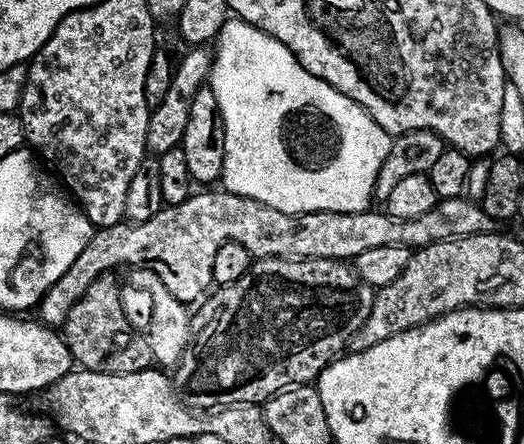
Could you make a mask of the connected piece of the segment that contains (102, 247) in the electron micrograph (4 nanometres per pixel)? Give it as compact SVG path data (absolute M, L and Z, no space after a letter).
M216 188L213 194L193 193L177 206L164 206L150 220L141 222L120 221L113 226L101 226L92 235L92 239L78 252L78 260L66 268L66 272L54 285L44 293L44 297L38 303L39 321L45 326L53 328L63 327L70 308L94 284L99 274L107 274L115 271L115 266L132 266L132 268L144 267L152 270L162 280L166 288L180 302L191 304L192 301L203 299L209 293L213 285L212 269L214 268L214 256L218 248L227 242L237 242L246 248L246 252L257 258L338 258L341 260L354 260L358 252L366 252L366 248L382 248L382 244L402 244L409 248L428 246L431 242L443 242L445 238L460 238L464 234L486 234L493 229L494 219L487 214L479 201L467 196L459 198L446 198L437 201L436 206L426 216L418 216L415 220L398 220L391 218L383 209L359 210L353 214L342 212L306 212L305 214L287 214L278 212L278 208L270 208L261 202L255 202L249 198L243 198L237 194L229 194L223 188Z

